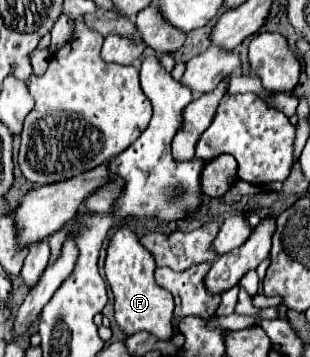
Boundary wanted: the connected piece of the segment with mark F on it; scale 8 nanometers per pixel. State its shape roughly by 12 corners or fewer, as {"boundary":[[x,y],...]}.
{"boundary":[[127,227],[109,239],[105,275],[127,335],[171,339],[173,297]]}

